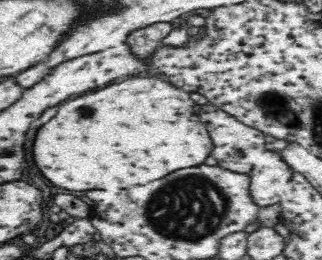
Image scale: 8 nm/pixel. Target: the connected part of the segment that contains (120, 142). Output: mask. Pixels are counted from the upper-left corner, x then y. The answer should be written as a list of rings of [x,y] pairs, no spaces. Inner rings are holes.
[[[132,77],[116,85],[108,85],[92,95],[82,95],[62,103],[56,115],[44,123],[34,141],[34,161],[48,181],[68,191],[90,189],[130,189],[146,185],[154,179],[184,167],[202,165],[212,151],[212,139],[194,111],[194,103],[186,91],[160,81],[156,77]]]

